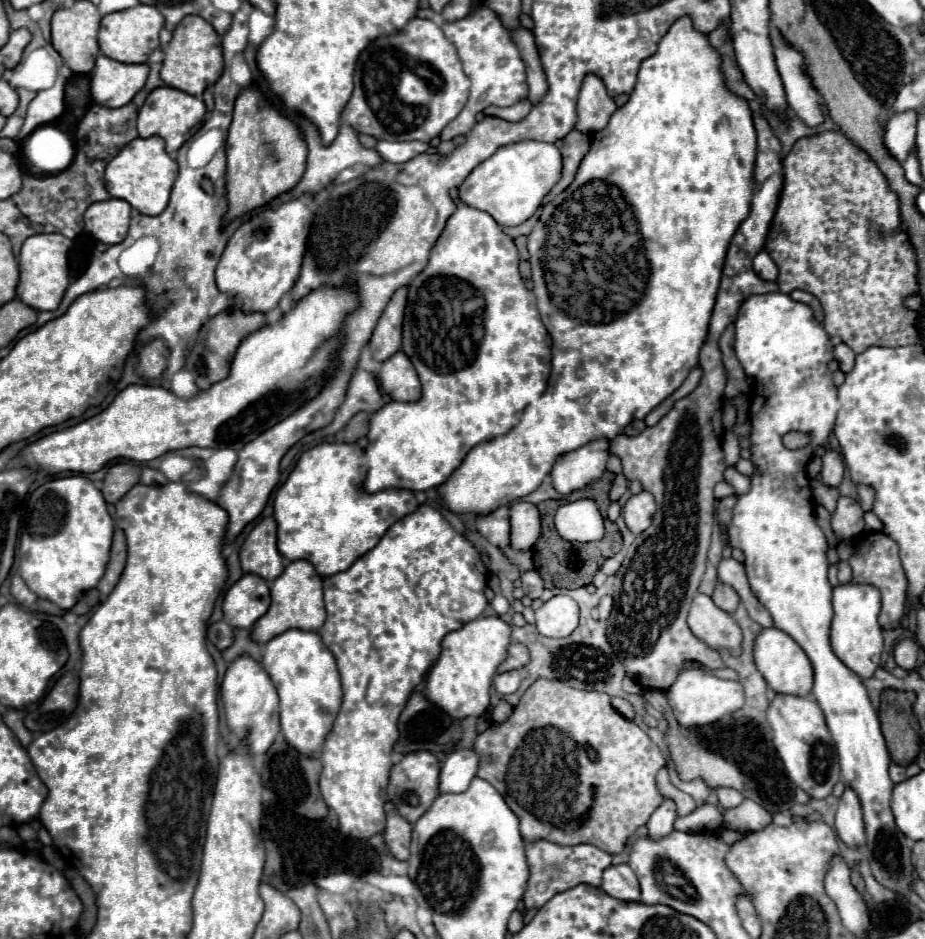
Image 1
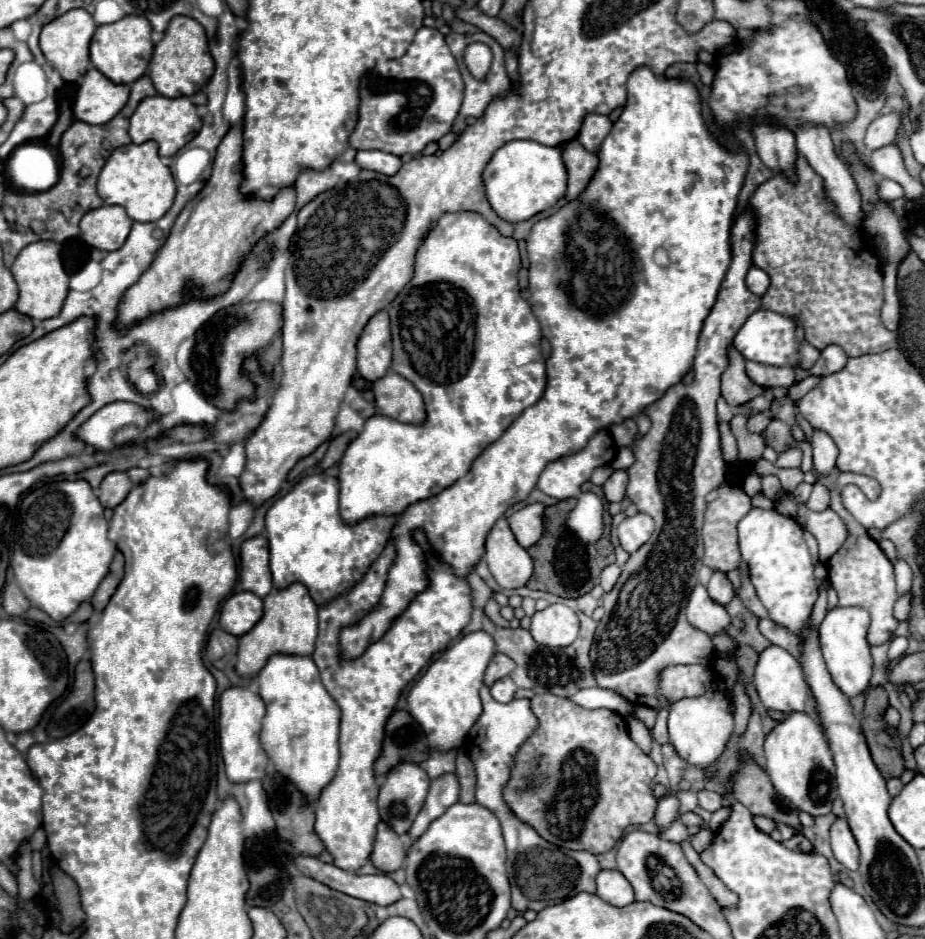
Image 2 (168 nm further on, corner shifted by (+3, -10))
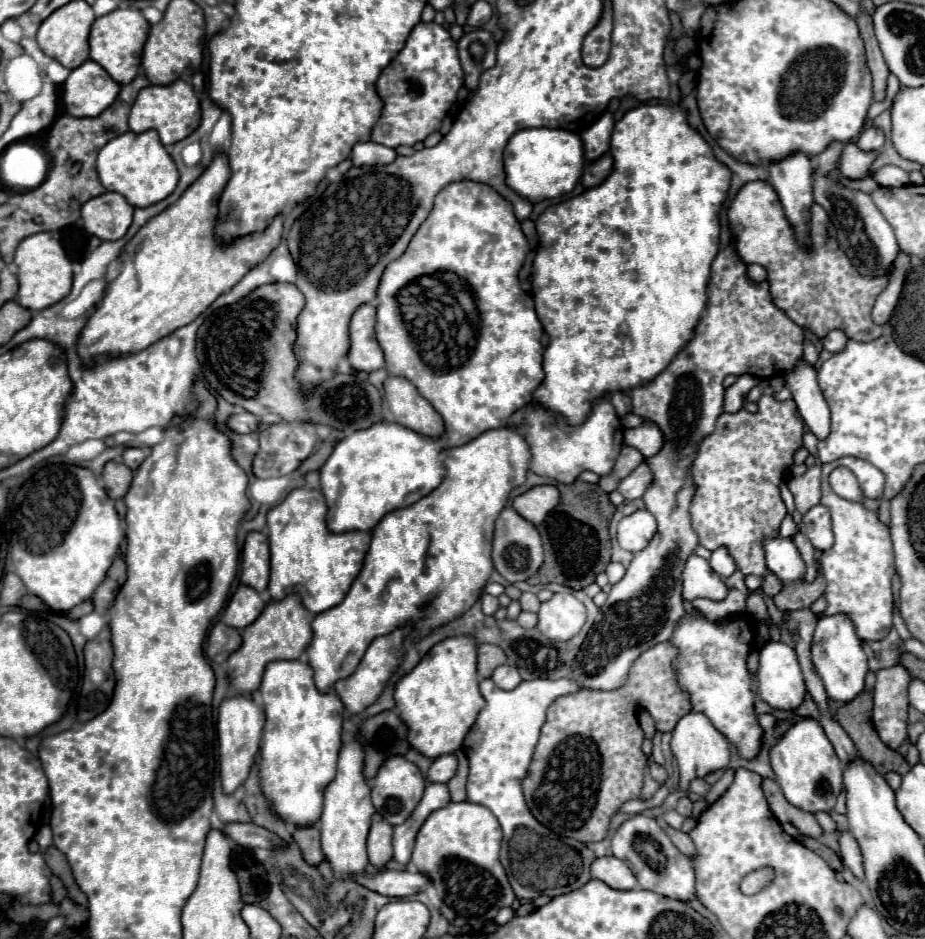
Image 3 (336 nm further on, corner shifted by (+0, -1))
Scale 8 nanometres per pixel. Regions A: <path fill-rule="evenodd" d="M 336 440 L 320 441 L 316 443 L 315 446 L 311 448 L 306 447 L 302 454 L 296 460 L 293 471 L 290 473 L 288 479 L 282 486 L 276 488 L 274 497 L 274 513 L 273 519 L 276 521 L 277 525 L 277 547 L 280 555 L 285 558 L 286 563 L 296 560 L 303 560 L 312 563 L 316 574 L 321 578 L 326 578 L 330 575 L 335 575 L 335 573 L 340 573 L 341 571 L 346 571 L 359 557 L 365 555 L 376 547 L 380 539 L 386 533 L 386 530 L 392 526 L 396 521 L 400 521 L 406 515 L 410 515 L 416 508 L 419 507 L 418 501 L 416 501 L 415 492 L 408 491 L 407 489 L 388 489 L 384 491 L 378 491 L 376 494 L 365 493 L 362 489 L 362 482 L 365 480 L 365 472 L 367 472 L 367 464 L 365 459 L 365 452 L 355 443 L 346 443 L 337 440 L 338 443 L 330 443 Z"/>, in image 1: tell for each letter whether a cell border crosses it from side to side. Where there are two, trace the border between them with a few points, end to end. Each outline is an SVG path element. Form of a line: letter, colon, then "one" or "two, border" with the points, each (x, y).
A: one

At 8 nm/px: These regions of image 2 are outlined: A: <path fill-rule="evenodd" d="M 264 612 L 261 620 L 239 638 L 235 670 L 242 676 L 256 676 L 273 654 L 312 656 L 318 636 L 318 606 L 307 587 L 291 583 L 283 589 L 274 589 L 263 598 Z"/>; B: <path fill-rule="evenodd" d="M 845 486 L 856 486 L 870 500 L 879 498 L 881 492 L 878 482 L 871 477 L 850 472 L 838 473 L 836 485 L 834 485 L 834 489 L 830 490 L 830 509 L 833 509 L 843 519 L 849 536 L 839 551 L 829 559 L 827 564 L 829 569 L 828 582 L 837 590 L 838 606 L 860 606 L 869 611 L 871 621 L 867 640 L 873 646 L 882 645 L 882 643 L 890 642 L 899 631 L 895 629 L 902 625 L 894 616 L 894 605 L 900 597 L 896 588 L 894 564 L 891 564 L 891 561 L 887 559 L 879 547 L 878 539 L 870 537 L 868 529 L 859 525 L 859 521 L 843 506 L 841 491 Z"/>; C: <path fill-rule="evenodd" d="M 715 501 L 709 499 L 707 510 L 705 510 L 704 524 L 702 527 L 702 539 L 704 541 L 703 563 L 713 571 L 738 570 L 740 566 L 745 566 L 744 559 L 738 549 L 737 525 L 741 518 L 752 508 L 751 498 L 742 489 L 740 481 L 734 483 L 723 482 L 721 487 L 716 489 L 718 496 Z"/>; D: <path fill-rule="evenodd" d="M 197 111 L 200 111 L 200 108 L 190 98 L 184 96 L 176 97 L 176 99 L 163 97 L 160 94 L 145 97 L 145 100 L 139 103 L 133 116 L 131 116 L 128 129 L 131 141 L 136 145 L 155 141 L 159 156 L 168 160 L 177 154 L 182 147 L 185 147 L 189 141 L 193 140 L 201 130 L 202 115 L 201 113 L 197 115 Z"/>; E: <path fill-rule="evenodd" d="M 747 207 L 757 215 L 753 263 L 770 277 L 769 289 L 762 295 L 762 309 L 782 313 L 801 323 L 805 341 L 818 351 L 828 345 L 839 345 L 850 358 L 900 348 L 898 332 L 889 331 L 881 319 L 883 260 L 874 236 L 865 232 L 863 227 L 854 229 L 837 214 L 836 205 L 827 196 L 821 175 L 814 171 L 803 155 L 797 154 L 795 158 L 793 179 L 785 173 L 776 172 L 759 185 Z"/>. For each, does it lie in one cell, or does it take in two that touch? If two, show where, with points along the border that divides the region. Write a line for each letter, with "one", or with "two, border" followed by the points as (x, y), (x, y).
A: one
B: one
C: one
D: one
E: one

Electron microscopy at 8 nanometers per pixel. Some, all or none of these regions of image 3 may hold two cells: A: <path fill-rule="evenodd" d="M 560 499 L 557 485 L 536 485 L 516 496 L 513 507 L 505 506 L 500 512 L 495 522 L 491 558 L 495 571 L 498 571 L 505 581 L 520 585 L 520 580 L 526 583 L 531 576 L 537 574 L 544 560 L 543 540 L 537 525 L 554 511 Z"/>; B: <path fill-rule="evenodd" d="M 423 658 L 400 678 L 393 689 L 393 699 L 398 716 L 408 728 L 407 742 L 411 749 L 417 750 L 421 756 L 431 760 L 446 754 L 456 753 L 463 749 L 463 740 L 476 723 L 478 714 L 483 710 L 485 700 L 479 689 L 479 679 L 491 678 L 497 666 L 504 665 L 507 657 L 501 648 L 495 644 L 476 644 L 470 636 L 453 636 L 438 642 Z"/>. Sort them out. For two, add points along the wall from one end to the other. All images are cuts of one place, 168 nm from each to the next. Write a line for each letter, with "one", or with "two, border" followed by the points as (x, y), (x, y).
A: two, border (513, 506), (521, 515), (536, 525)
B: two, border (477, 645), (476, 674), (479, 678)

